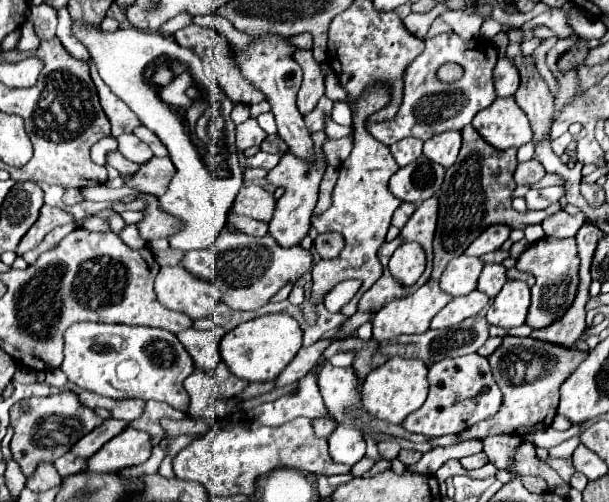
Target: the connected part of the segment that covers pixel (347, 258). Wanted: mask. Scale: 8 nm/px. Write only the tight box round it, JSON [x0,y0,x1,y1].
[310,63,402,317]

